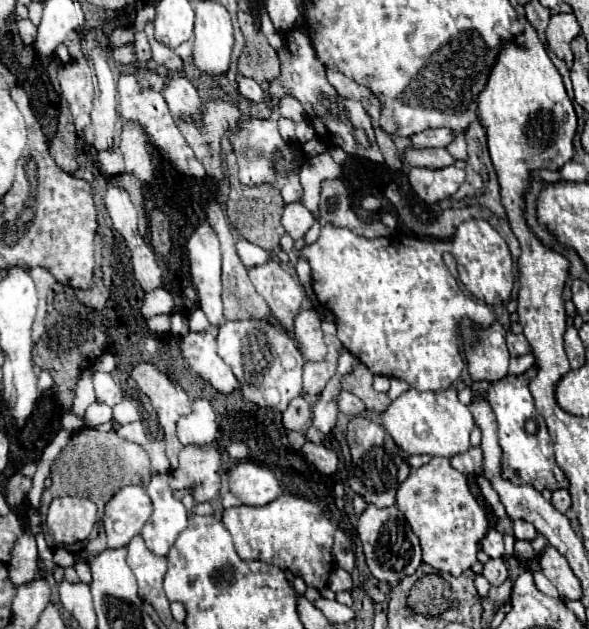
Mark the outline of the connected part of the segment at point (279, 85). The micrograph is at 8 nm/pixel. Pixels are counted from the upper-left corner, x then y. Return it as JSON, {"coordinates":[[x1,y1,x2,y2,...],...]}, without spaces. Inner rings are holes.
{"coordinates":[[292,31,292,37,286,39,284,47,278,51,280,63,282,63,282,73,270,83,268,95,270,95,270,105,278,105,278,101,284,95,296,97,302,105,304,111,316,131,316,135,332,147,342,147,350,155,360,155,366,157,374,163,384,163,384,157,376,145,374,139,374,129,370,125,370,117,364,111,362,103,354,99,344,99,336,93,336,89,326,81,326,67,316,59,316,51,304,31]]}

